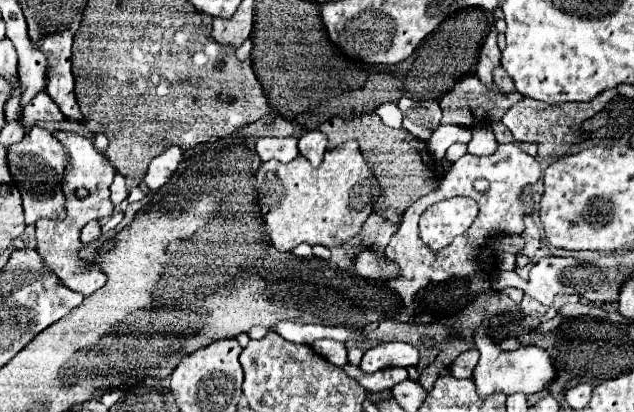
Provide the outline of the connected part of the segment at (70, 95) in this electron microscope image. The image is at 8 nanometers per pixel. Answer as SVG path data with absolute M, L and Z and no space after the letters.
M64 30L58 34L46 34L46 38L32 42L36 50L44 52L48 58L46 70L46 92L60 106L66 118L82 120L80 108L74 96L74 76L70 70L70 52L72 52L72 30Z

